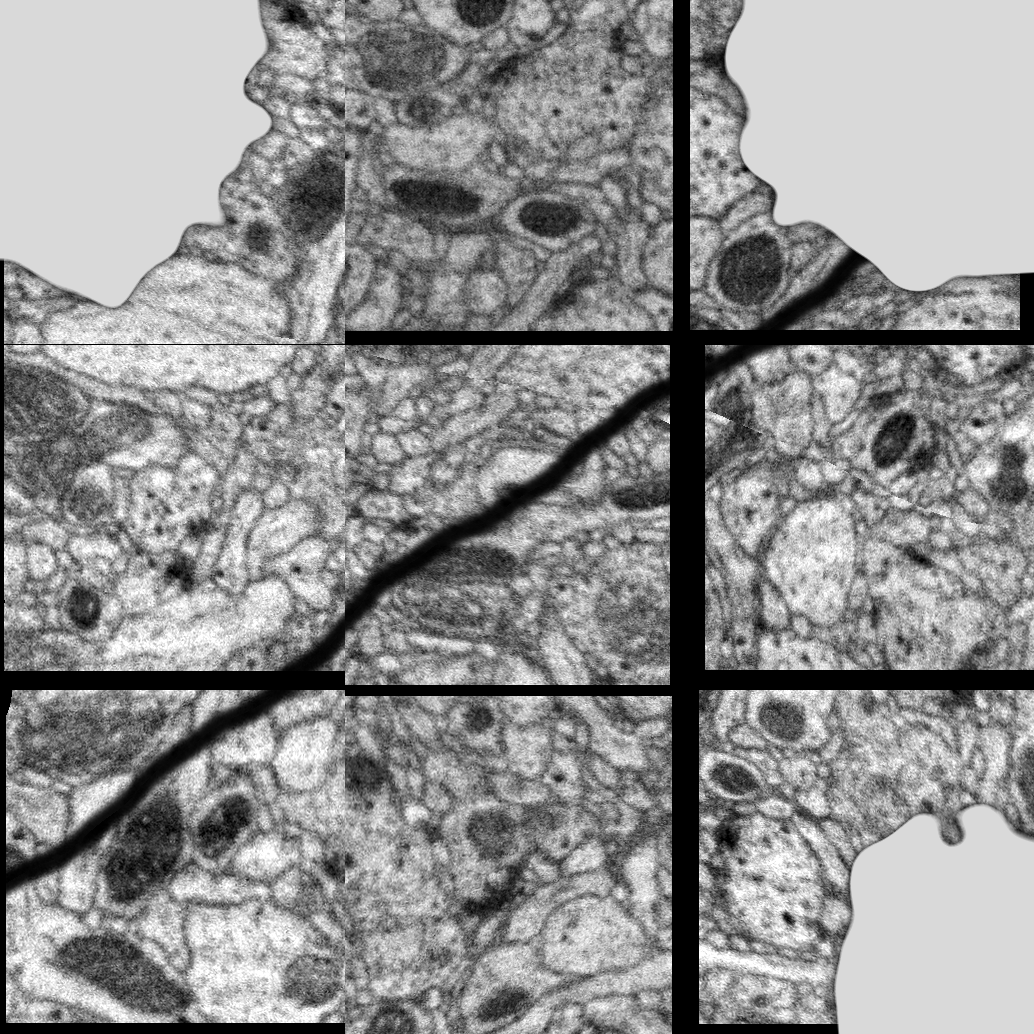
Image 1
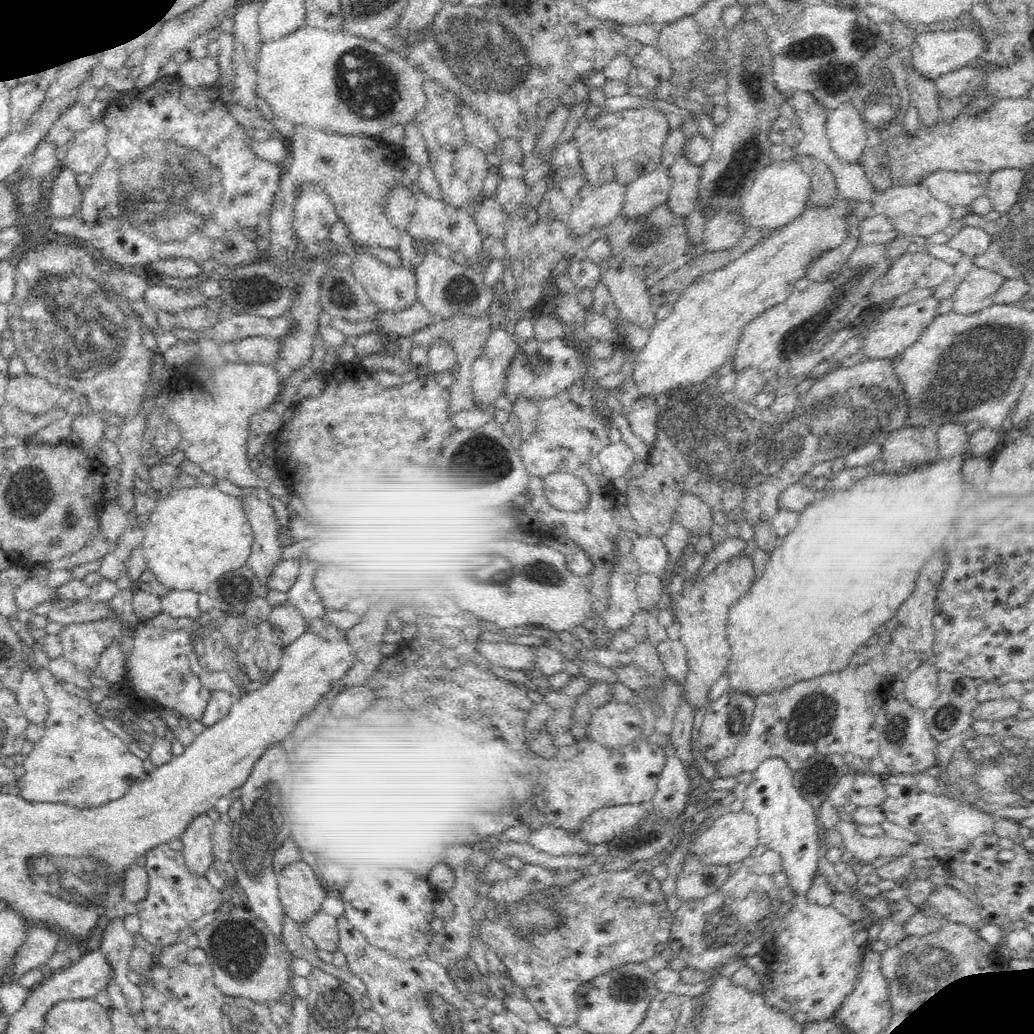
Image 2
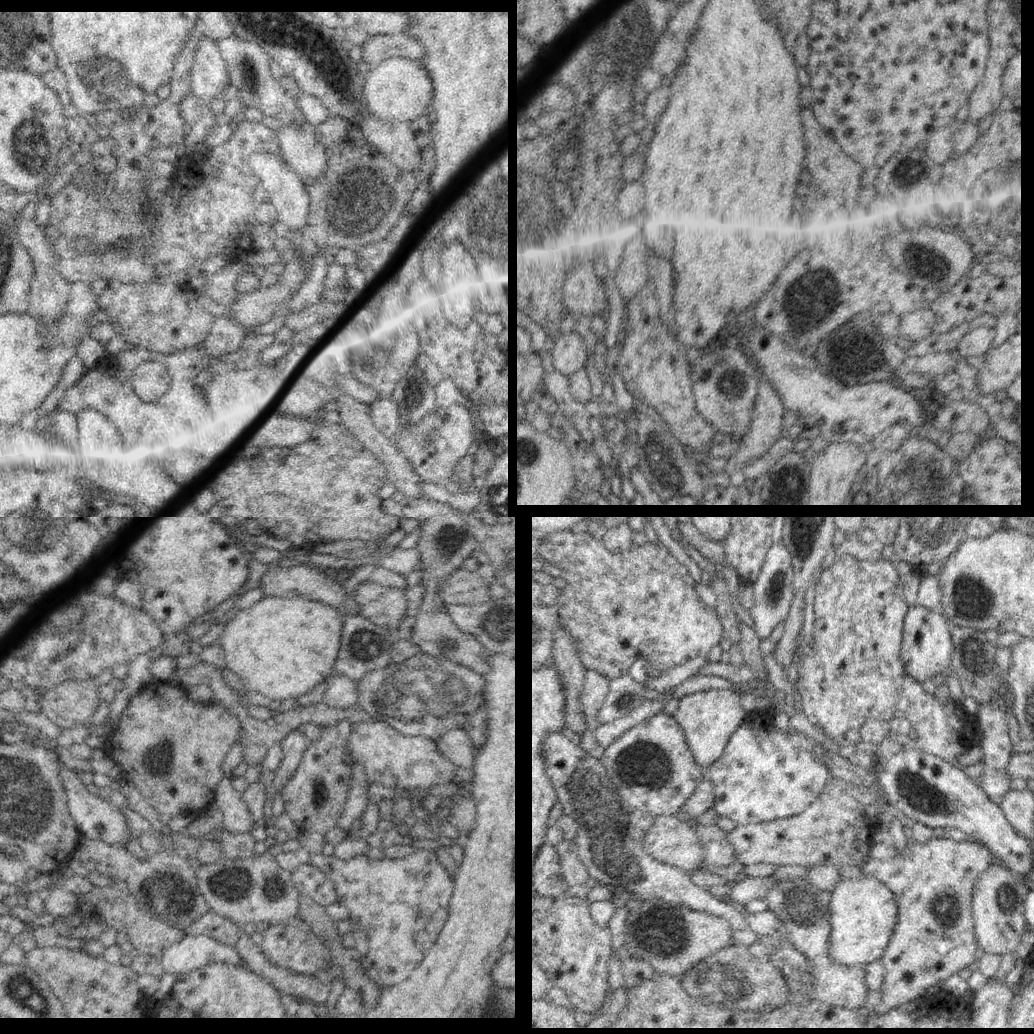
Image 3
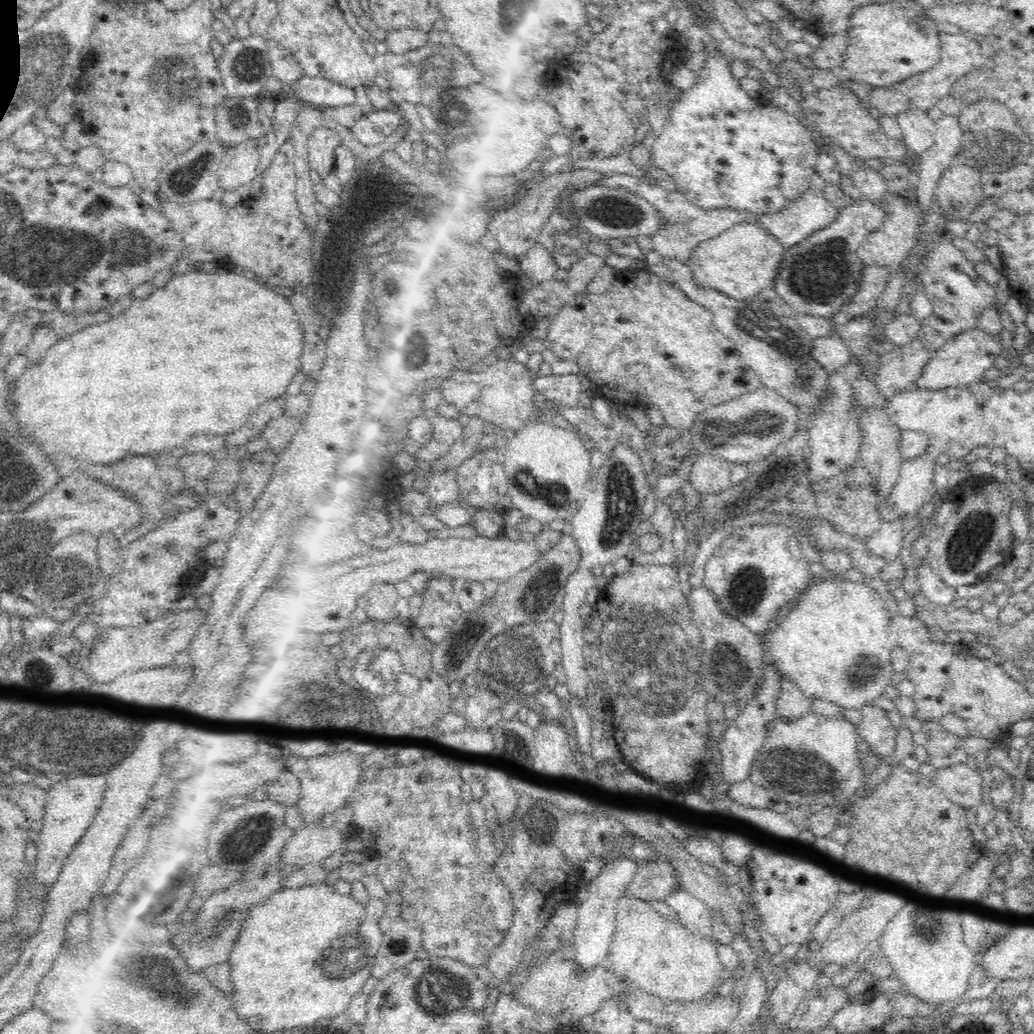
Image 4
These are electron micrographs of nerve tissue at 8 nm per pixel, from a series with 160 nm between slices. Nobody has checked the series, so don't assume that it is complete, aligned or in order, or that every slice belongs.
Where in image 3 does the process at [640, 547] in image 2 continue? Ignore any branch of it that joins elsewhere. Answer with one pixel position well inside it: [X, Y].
[568, 354]

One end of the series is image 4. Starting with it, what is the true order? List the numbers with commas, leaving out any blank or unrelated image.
4, 1, 3, 2

